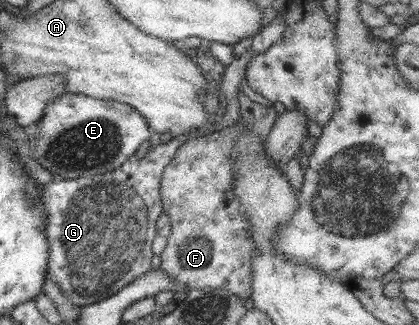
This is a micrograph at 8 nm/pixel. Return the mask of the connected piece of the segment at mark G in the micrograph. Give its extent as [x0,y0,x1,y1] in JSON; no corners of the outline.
[37,118,216,308]

